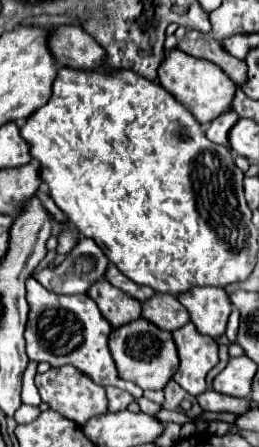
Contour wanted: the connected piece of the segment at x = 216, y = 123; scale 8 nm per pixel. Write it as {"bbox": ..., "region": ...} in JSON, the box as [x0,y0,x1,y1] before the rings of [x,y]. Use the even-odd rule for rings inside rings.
{"bbox":[207,110,239,146],"region":[[[227,110],[227,112],[219,114],[219,116],[207,126],[207,138],[209,138],[211,142],[229,146],[227,134],[229,134],[229,130],[233,128],[233,124],[235,124],[237,120],[239,120],[239,116],[235,114],[235,110]]]}

